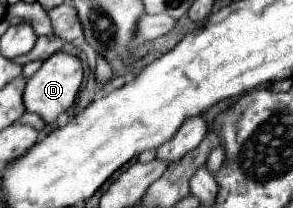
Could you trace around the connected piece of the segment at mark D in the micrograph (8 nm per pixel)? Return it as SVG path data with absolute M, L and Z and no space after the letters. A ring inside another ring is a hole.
M55 52L27 80L27 88L25 88L25 94L23 94L27 112L39 114L47 124L55 122L57 116L63 114L75 102L75 96L77 96L77 92L81 88L81 82L83 82L83 66L81 66L81 60L77 56L71 56L71 54L65 54L65 52Z

